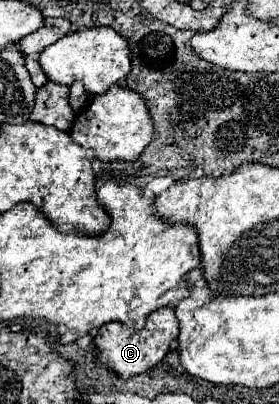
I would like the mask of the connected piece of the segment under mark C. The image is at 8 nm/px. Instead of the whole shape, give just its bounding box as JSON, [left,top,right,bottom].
[94,308,178,378]

